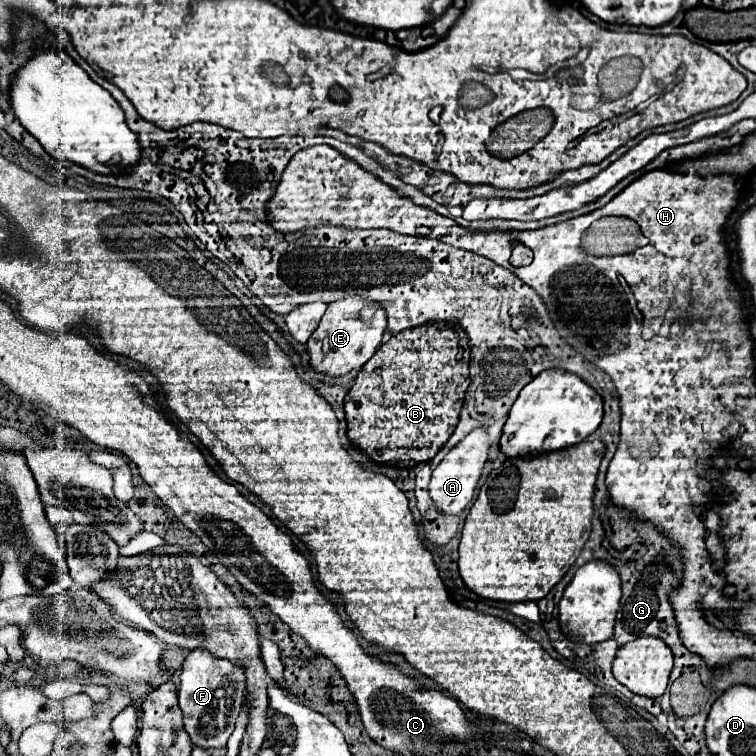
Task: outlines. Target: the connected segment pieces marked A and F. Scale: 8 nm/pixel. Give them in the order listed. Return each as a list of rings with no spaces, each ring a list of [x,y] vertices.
[[[477,427],[463,441],[459,441],[445,455],[445,459],[435,467],[431,485],[429,485],[429,493],[431,493],[431,499],[435,501],[435,505],[443,513],[459,515],[471,503],[487,457],[489,457],[489,433],[487,433],[487,427]]]
[[[197,647],[187,653],[187,659],[181,671],[179,707],[183,711],[183,725],[193,745],[199,745],[203,749],[227,745],[227,739],[231,737],[235,729],[235,721],[241,713],[245,689],[247,689],[245,667],[235,665],[227,659],[215,657],[205,647]]]

